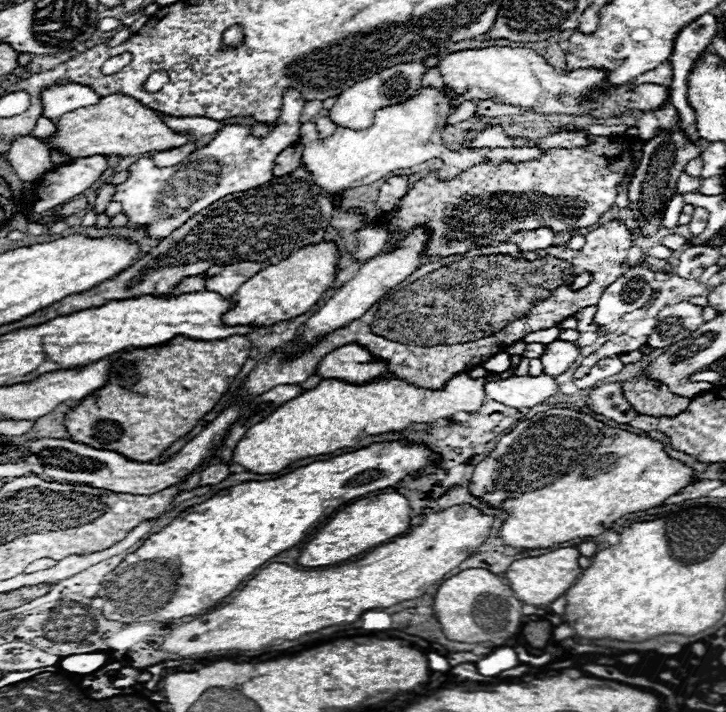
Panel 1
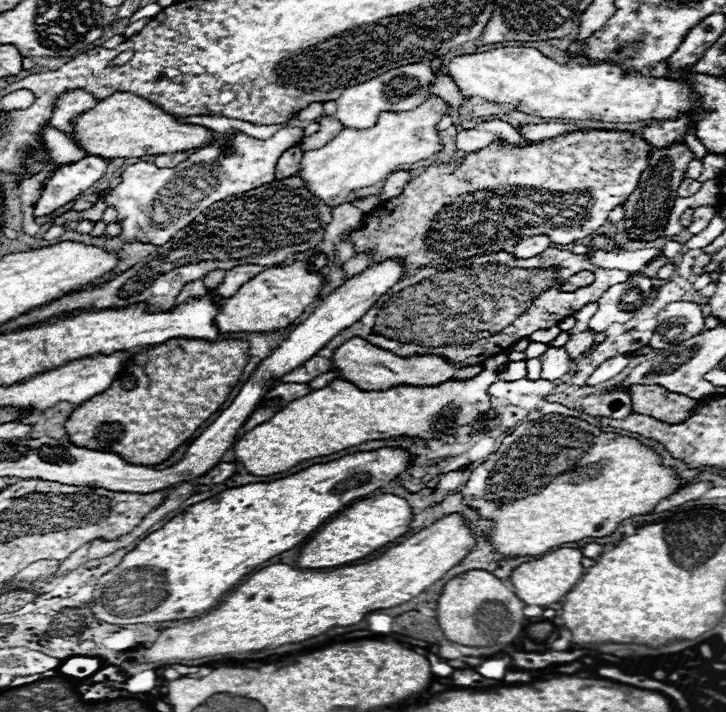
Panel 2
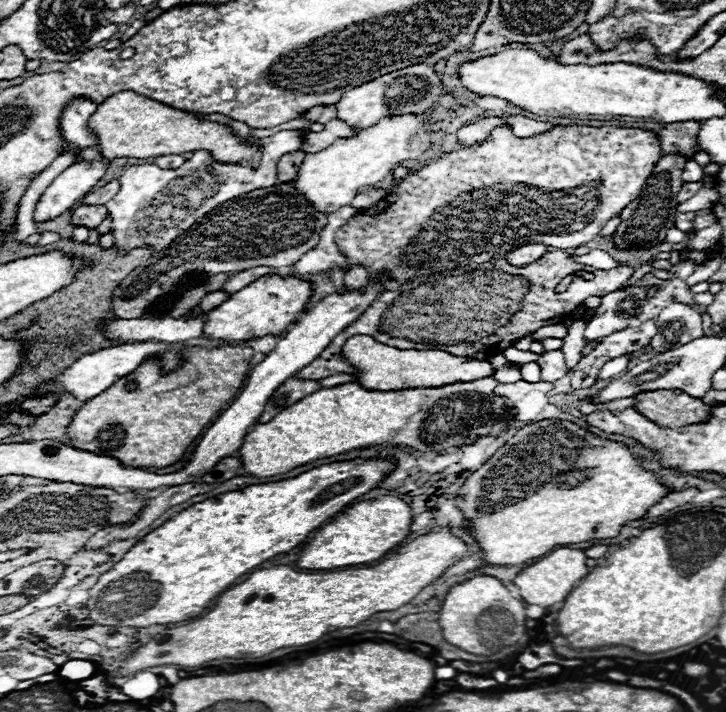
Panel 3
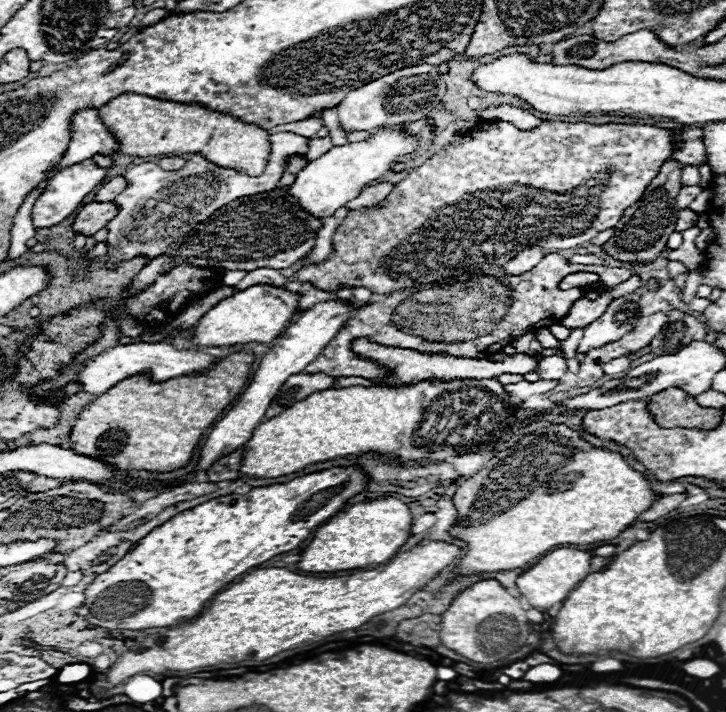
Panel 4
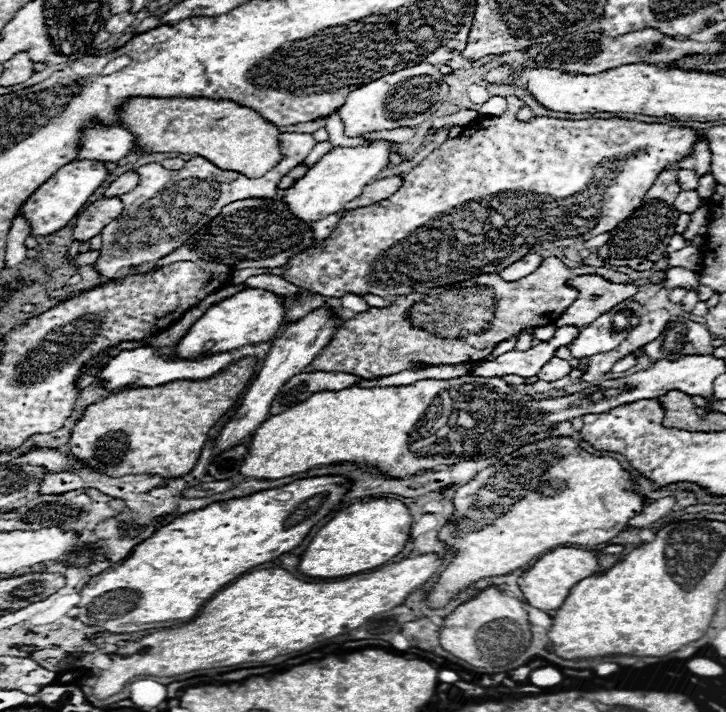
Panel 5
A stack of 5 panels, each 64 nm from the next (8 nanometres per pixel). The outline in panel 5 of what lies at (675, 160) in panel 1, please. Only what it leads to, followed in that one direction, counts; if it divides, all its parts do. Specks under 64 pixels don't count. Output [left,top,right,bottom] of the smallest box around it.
[598,168,680,270]

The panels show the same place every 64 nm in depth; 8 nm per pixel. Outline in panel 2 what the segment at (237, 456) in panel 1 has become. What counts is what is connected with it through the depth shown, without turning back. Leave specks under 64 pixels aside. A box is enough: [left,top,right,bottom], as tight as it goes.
[234,352,510,476]

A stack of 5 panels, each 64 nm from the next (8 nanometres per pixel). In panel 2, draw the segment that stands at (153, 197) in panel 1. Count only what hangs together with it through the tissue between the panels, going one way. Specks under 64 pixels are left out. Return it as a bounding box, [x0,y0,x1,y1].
[106,126,302,246]

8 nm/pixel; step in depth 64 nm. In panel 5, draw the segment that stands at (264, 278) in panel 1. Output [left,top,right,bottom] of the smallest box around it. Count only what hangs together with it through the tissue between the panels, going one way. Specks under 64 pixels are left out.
[174,288,286,358]

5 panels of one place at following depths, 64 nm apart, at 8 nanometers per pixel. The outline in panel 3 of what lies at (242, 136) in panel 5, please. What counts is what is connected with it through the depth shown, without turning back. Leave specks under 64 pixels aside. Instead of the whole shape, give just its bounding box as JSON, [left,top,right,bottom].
[88,92,260,164]

